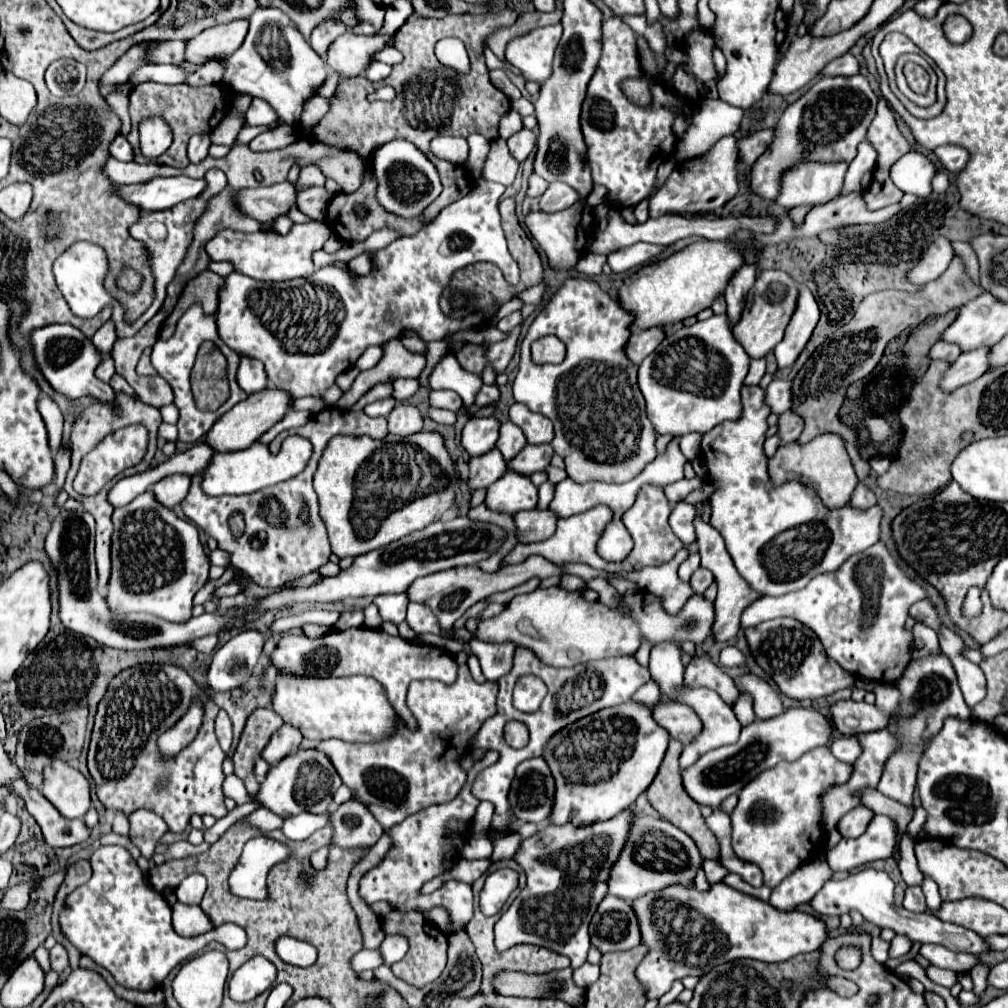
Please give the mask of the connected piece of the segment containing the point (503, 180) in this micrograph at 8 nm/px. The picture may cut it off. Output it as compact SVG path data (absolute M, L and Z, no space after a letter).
M501 138L493 140L485 160L485 178L499 182L503 186L511 186L517 172L519 172L519 164L513 162L513 156L507 150L507 142Z

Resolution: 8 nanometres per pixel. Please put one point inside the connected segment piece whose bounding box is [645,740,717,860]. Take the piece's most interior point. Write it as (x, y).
(666, 794)

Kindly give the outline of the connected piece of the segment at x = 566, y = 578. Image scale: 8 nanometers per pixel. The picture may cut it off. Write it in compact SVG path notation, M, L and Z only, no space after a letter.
M563 574L561 580L559 580L559 586L563 590L569 590L569 592L577 592L577 590L585 590L587 588L587 582L579 576L573 576L573 574Z

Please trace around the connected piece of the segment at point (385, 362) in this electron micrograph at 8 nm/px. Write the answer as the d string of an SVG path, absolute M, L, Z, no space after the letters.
M393 338L383 344L383 358L371 370L359 372L353 386L339 398L335 404L341 410L349 410L367 390L371 390L379 382L387 382L391 378L417 378L425 368L425 358L413 354L403 348L399 338Z

